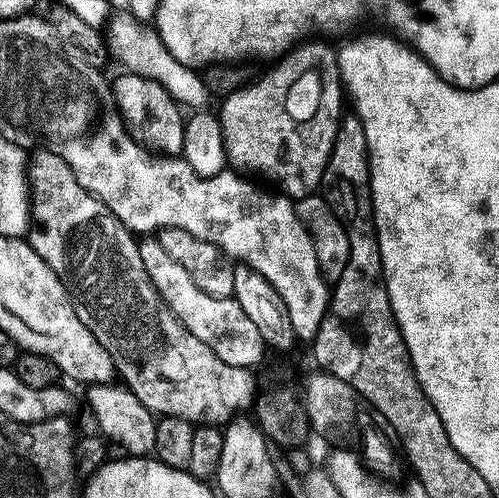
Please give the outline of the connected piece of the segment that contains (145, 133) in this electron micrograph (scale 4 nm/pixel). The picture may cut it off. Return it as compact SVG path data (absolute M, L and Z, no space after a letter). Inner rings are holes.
M127 72L121 73L121 75L117 82L111 83L112 94L116 97L116 107L120 109L120 114L124 117L124 121L130 127L133 135L139 136L161 155L183 155L186 114L180 103L172 99L170 92L166 92L166 88L162 88L162 84L158 84L146 76Z

